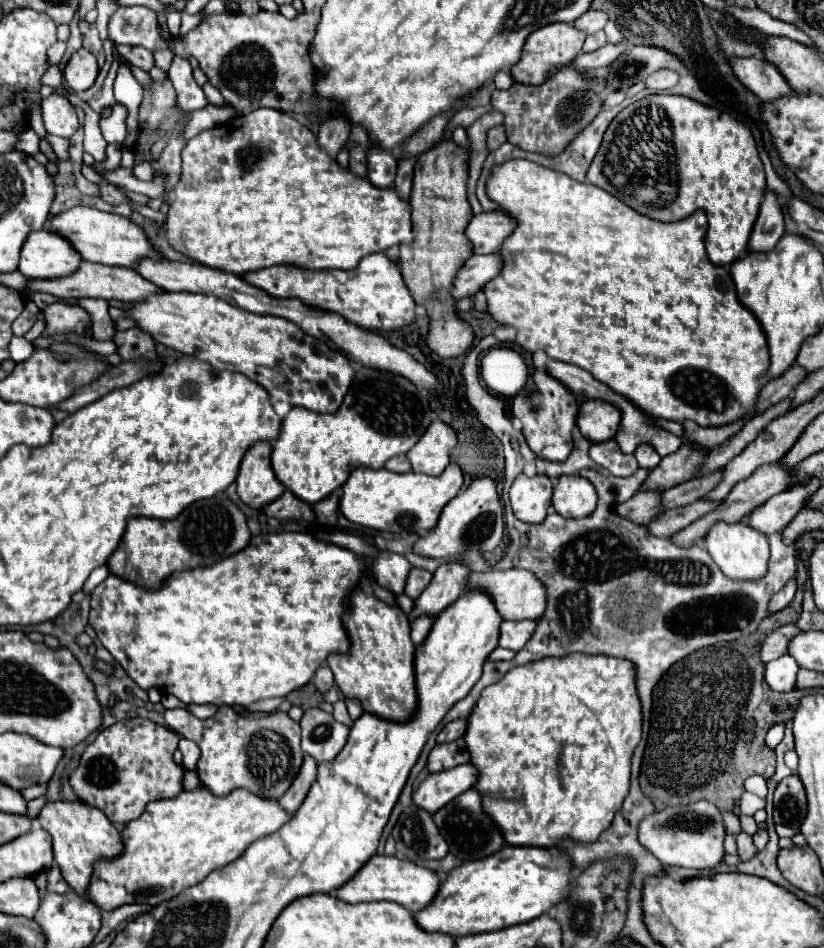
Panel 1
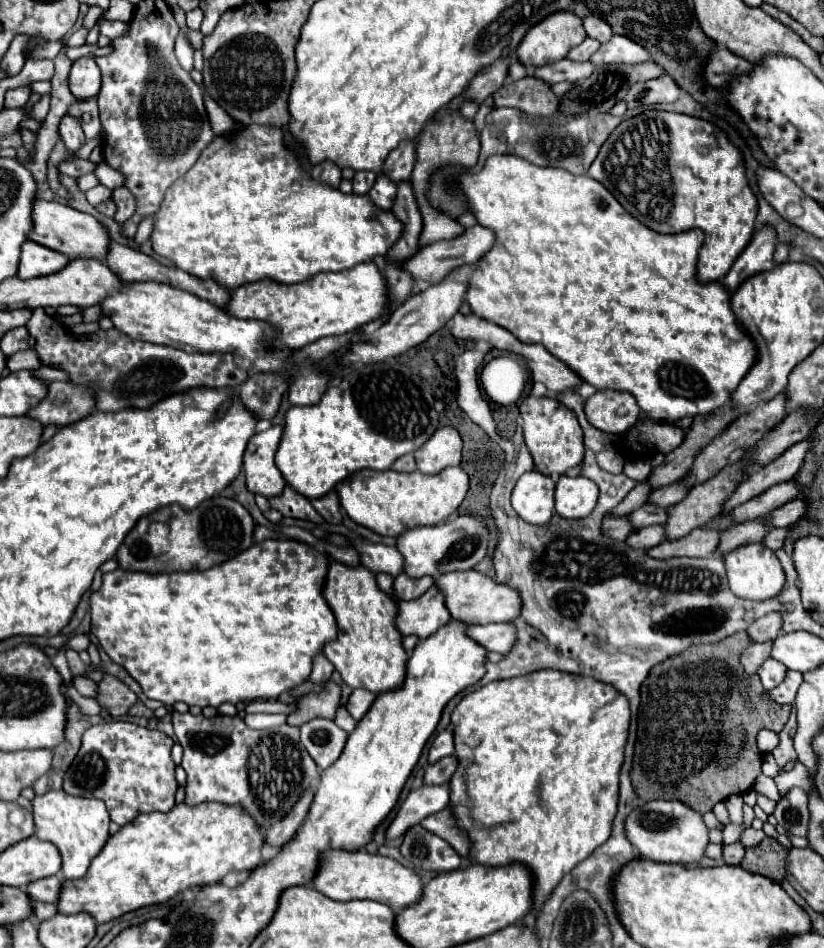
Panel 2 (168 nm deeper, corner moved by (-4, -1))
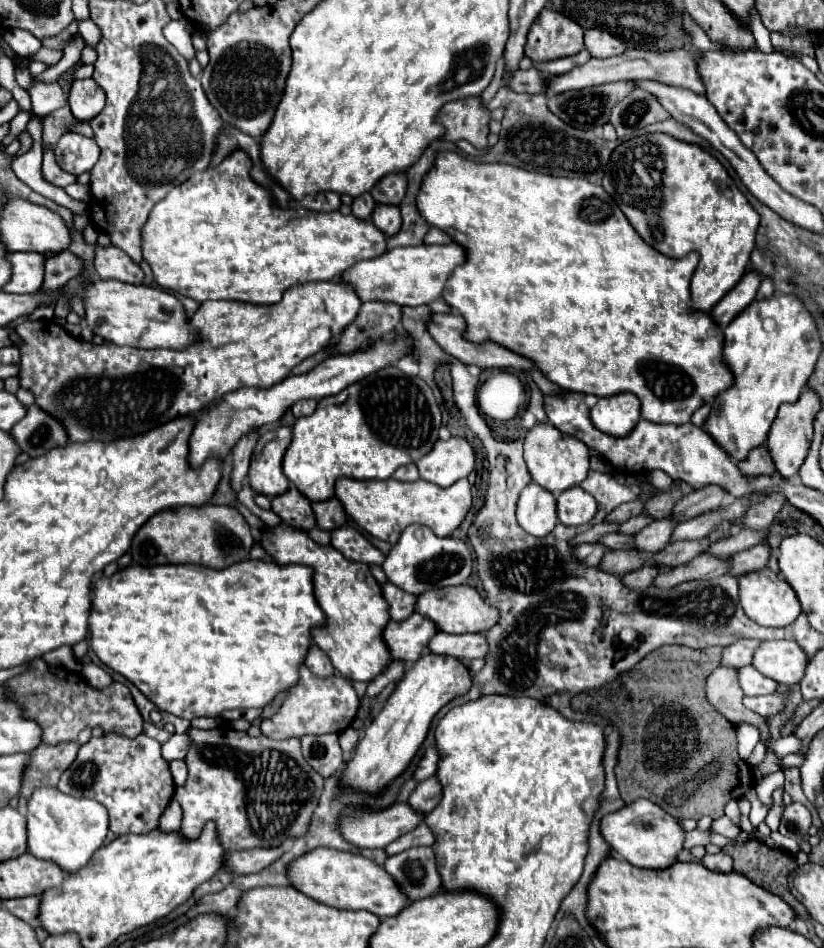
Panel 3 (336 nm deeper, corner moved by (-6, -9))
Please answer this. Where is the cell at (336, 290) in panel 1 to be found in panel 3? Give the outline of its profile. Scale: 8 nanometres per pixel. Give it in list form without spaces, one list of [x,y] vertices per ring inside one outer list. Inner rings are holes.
[[[305,282],[305,284],[297,284],[295,288],[289,288],[283,296],[281,302],[277,304],[247,304],[247,302],[235,302],[235,300],[205,300],[199,304],[199,310],[193,314],[193,324],[195,328],[199,328],[199,344],[191,344],[191,348],[185,348],[183,352],[171,352],[171,350],[139,350],[139,348],[127,348],[127,346],[117,346],[111,342],[103,342],[103,344],[93,344],[93,342],[85,342],[81,338],[71,336],[63,326],[59,326],[53,320],[37,320],[31,324],[19,324],[17,334],[23,338],[23,346],[19,346],[21,350],[21,386],[29,388],[35,394],[35,402],[47,410],[53,412],[55,418],[63,420],[63,426],[67,428],[69,440],[71,442],[87,442],[87,440],[117,440],[121,436],[135,436],[141,432],[147,432],[151,428],[155,428],[157,424],[165,424],[177,416],[187,416],[193,412],[203,412],[209,404],[221,400],[227,392],[245,388],[245,386],[253,386],[253,388],[271,388],[277,382],[281,382],[283,378],[287,378],[293,370],[293,366],[301,364],[305,358],[317,354],[321,348],[325,348],[333,336],[341,334],[359,314],[361,308],[361,298],[357,296],[355,288],[351,284],[345,282]]]

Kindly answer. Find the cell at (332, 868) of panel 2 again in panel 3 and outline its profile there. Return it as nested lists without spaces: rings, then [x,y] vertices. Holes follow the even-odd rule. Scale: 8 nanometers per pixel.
[[[317,848],[317,852],[307,852],[307,856],[295,860],[295,864],[291,864],[291,884],[321,904],[345,910],[369,910],[379,918],[395,916],[395,912],[401,912],[401,908],[409,904],[407,894],[383,870],[383,866],[361,854],[333,848]]]

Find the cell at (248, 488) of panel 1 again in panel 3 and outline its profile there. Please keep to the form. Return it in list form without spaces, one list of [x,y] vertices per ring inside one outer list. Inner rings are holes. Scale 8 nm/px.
[[[277,426],[261,434],[249,466],[249,484],[257,494],[263,496],[279,496],[287,492],[289,480],[281,472],[281,460],[291,442],[291,428]]]

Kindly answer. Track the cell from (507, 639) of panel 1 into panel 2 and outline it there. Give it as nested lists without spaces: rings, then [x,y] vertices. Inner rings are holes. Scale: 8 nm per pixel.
[[[485,624],[485,626],[469,626],[465,634],[487,648],[489,652],[507,654],[515,644],[515,628],[513,624]]]

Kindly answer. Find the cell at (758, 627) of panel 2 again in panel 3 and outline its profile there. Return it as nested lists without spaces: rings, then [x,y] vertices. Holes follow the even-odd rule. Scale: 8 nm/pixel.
[[[751,638],[737,640],[735,644],[731,644],[731,646],[727,646],[723,650],[721,664],[723,666],[731,666],[731,668],[743,668],[743,666],[751,664],[753,654],[759,648],[759,644],[761,644],[759,640],[751,640]]]

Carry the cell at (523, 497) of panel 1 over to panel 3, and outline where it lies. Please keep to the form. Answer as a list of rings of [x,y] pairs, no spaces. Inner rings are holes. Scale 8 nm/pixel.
[[[531,482],[519,496],[517,522],[531,536],[547,536],[557,524],[557,508],[553,494],[543,486]]]

